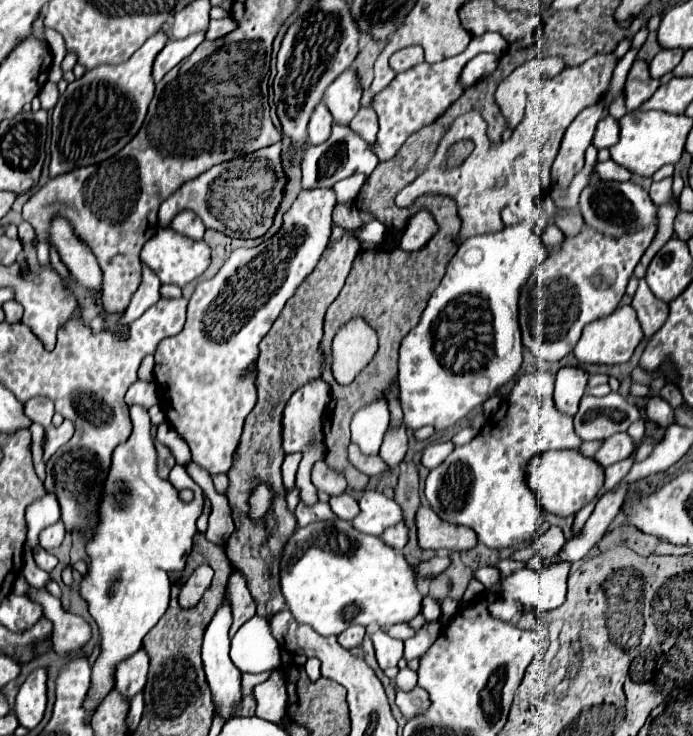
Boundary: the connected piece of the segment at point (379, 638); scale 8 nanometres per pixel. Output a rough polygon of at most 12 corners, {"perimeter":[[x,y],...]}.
{"perimeter":[[376,631],[372,643],[382,669],[398,665],[404,643]]}

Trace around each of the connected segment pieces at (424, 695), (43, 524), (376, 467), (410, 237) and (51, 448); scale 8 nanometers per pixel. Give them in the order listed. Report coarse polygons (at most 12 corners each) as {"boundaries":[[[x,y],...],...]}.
{"boundaries":[[[422,687],[398,689],[396,705],[406,719],[428,711],[430,697]],[[52,493],[26,509],[26,545],[38,547],[40,531],[60,519]],[[354,443],[348,446],[348,459],[369,477],[386,467],[380,457],[368,457]],[[426,211],[410,219],[406,249],[418,251],[436,233],[436,223]],[[74,423],[46,429],[44,461],[74,435]]]}

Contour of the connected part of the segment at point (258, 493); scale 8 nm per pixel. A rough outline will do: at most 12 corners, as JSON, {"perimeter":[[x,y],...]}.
{"perimeter":[[264,481],[250,493],[250,519],[264,521],[274,489]]}

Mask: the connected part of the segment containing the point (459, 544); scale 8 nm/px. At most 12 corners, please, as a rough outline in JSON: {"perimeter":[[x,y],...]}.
{"perimeter":[[428,501],[416,515],[424,549],[466,551],[478,535],[440,519]]}

